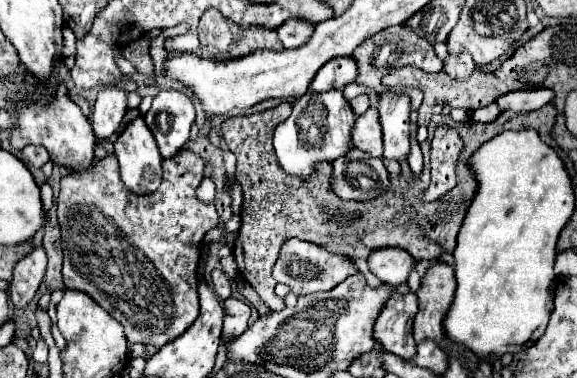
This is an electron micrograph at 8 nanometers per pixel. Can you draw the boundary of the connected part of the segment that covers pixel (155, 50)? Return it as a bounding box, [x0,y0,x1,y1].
[150,26,186,72]

